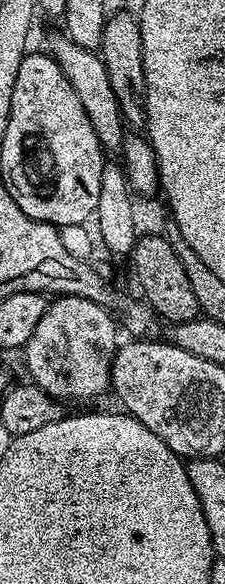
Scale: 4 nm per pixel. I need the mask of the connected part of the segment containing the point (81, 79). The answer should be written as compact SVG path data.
M65 36L52 39L48 53L61 64L64 76L68 76L68 84L76 88L76 96L80 96L80 104L84 104L84 112L88 112L88 116L94 121L94 131L99 142L107 151L121 151L123 139L128 132L124 127L122 109L116 100L116 92L112 92L112 84L108 80L108 72L102 62L101 53L80 48L80 44Z

